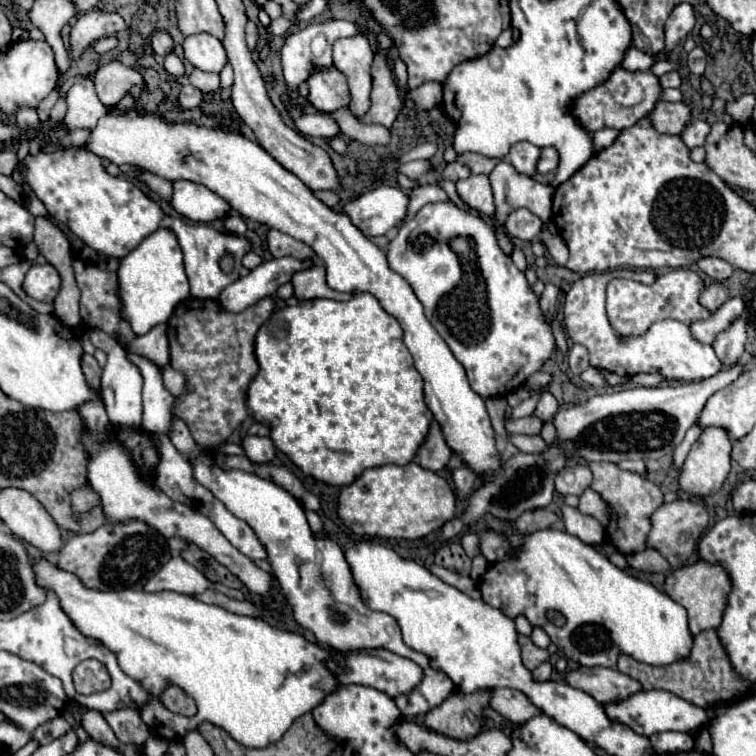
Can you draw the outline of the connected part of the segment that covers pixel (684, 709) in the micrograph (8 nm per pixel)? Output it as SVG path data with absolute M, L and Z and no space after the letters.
M643 690L643 692L633 694L625 702L605 704L605 712L609 712L609 716L613 716L613 720L621 720L621 724L629 724L629 728L633 728L633 732L643 734L643 736L651 736L655 732L667 732L667 730L695 732L701 726L709 724L709 716L703 708L697 708L697 706L673 696L671 692L661 692L661 690L649 690L649 692Z

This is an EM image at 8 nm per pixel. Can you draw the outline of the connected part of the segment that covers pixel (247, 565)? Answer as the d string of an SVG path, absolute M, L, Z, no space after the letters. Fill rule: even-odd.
M89 402L79 408L81 420L85 420L85 448L93 452L93 460L89 462L89 484L101 496L103 512L109 522L125 522L125 520L143 520L149 526L157 528L165 538L183 536L185 540L193 540L199 548L205 548L217 562L225 564L245 586L251 594L265 594L273 586L273 576L253 564L245 554L241 554L217 528L215 524L203 516L201 512L185 506L175 504L153 484L141 484L137 480L137 472L133 472L133 464L129 464L129 452L121 448L121 444L109 444L105 440L105 424L109 424L107 412L103 404Z

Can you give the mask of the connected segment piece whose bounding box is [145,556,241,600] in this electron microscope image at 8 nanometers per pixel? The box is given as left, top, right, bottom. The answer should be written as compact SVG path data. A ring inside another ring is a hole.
M181 556L171 558L169 564L165 564L161 568L161 572L157 572L145 584L145 592L173 590L173 592L181 592L181 594L201 594L207 588L219 590L229 598L241 600L241 590L233 590L223 584L213 584L213 582L205 580L205 576L201 572L197 572L191 564L185 564L185 560L181 560Z

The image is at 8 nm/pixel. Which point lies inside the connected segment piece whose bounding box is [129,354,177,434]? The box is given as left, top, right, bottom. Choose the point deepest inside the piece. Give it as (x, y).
(158, 403)

